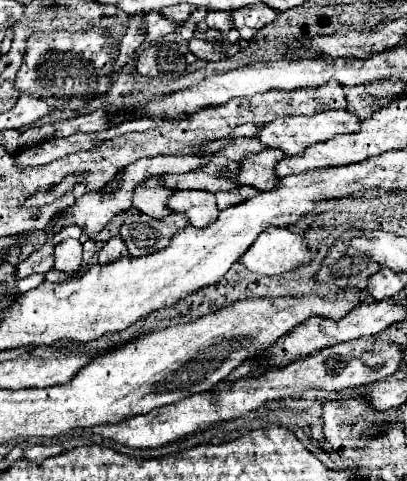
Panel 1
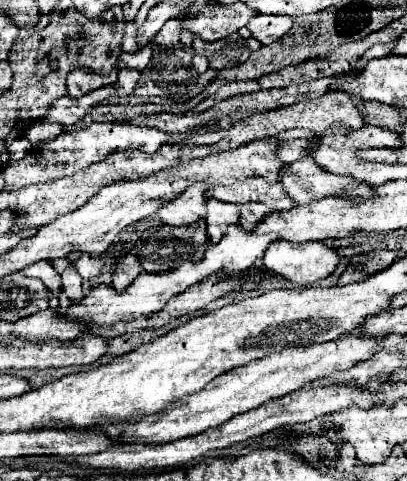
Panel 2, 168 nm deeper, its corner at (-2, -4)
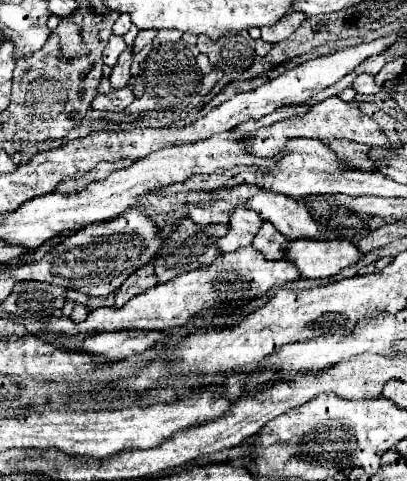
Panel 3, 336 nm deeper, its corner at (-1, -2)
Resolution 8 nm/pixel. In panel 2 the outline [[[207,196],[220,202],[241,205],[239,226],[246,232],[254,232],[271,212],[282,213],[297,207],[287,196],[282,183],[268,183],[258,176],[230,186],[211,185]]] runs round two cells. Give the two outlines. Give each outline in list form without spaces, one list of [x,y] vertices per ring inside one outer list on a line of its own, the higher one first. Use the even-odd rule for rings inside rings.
[[[258,176],[246,181],[239,181],[230,186],[211,185],[207,196],[220,202],[244,205],[260,202],[266,204],[271,212],[285,212],[296,208],[297,204],[287,196],[282,183],[268,183]]]
[[[260,202],[244,203],[241,205],[241,218],[239,226],[242,226],[246,232],[254,232],[260,222],[264,222],[271,214],[266,204]]]

